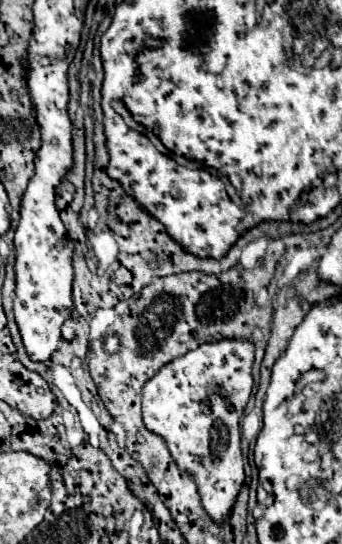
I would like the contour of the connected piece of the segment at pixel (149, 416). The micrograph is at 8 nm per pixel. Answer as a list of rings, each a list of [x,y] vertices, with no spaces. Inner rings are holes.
[[[221,340],[215,344],[199,346],[189,354],[165,364],[145,386],[143,386],[143,424],[149,432],[161,436],[175,460],[175,464],[185,470],[199,488],[201,504],[215,524],[229,520],[235,506],[237,494],[243,486],[243,456],[241,456],[241,432],[239,418],[251,396],[253,378],[253,344],[241,340]]]

